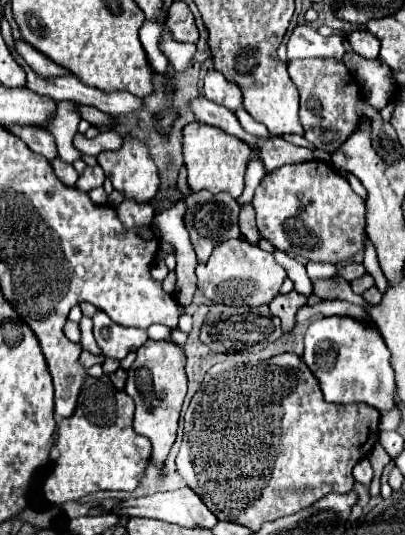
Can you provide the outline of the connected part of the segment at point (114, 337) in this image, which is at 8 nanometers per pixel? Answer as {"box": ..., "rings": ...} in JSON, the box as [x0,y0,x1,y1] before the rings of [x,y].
{"box":[93,311,147,359],"rings":[[[103,311],[93,315],[93,335],[105,357],[123,359],[129,351],[137,351],[147,341],[145,329],[121,327],[113,323]]]}

